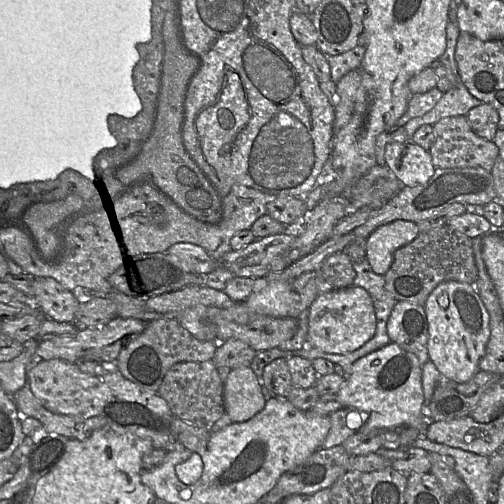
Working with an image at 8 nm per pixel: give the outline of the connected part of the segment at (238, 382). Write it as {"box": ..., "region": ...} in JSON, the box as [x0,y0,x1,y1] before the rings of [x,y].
{"box":[224,368,266,423],"region":[[[251,368],[232,369],[224,383],[224,406],[233,423],[246,422],[266,405],[261,379]]]}

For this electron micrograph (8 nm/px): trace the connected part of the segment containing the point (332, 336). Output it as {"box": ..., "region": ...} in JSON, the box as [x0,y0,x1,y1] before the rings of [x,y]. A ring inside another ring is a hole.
{"box":[307,286,376,354],"region":[[[356,286],[319,294],[308,312],[307,345],[324,353],[348,354],[368,340],[376,331],[376,315],[369,293]]]}

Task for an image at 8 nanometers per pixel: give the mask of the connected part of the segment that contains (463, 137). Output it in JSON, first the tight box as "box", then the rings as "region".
{"box":[429,116,499,170],"region":[[[453,116],[439,120],[433,125],[435,141],[429,153],[435,168],[483,168],[492,170],[499,156],[499,149],[494,141],[485,140],[475,134],[466,116]]]}

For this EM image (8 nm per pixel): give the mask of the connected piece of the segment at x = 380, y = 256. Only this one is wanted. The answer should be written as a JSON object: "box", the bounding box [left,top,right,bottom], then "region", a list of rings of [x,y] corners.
{"box":[364,220,418,276],"region":[[[395,220],[378,227],[364,242],[365,257],[374,273],[384,276],[397,249],[411,243],[418,235],[415,222]]]}

